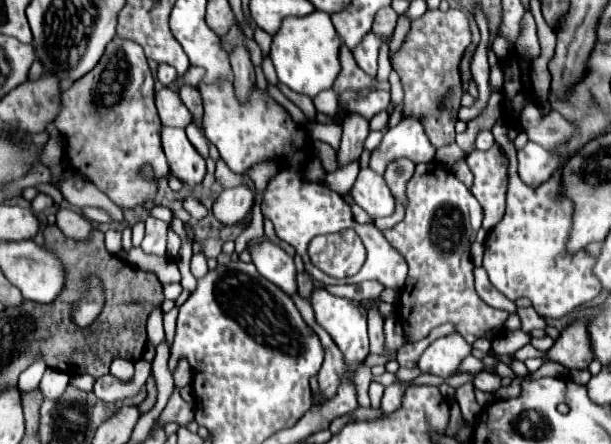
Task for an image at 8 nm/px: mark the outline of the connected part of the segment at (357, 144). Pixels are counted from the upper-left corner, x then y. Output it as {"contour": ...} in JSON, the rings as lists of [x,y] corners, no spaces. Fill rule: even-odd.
{"contour":[[[347,113],[341,127],[343,127],[343,141],[337,157],[339,163],[345,165],[347,161],[353,161],[361,155],[365,137],[369,135],[369,121],[357,113]]]}

